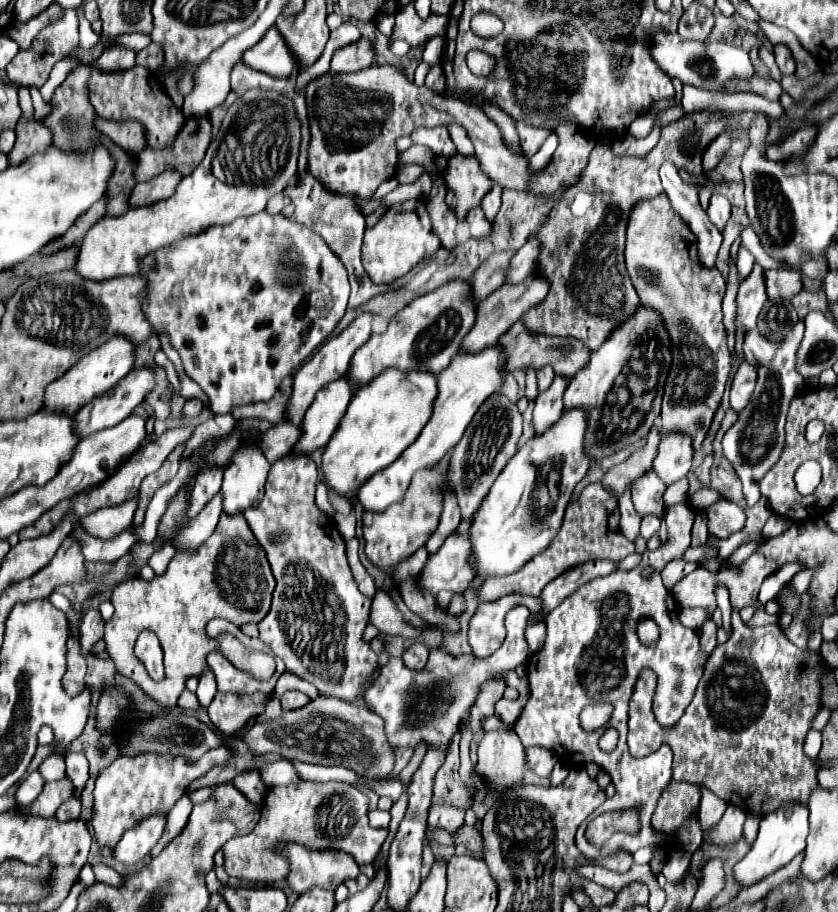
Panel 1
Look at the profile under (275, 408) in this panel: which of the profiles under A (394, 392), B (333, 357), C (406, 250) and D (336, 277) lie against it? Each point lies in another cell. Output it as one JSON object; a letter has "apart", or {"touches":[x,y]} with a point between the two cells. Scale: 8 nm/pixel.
{"A":"apart","B":{"touches":[288,398]},"C":"apart","D":{"touches":[261,400]}}

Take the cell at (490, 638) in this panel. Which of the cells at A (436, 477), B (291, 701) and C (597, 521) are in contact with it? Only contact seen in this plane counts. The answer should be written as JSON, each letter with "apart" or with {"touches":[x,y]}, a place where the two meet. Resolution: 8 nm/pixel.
{"A":"apart","B":"apart","C":{"touches":[510,594]}}

